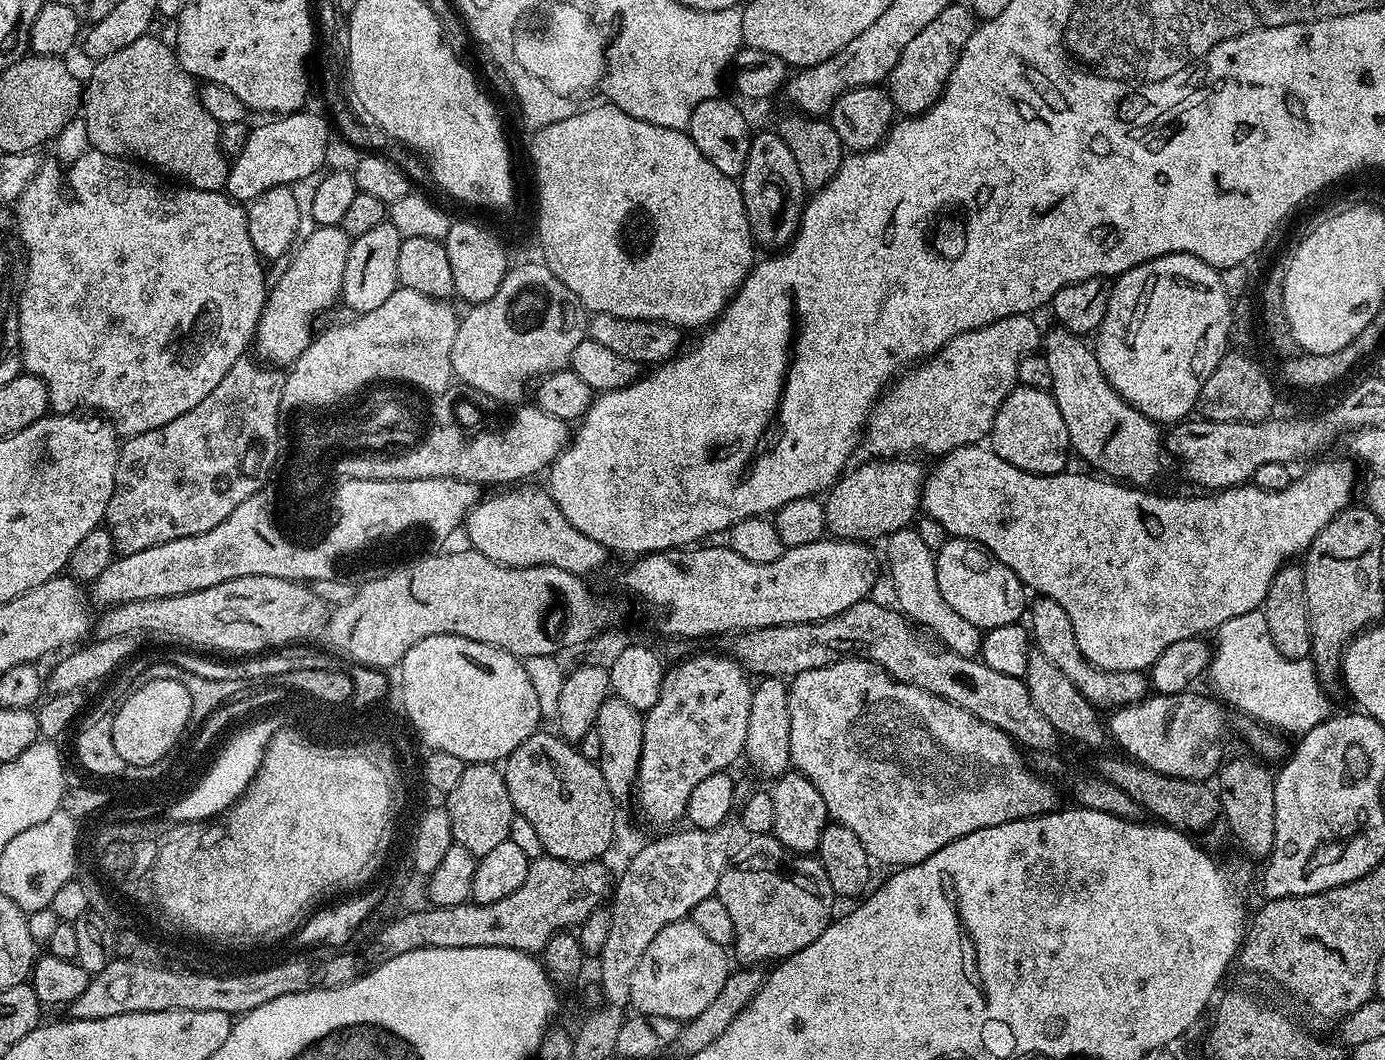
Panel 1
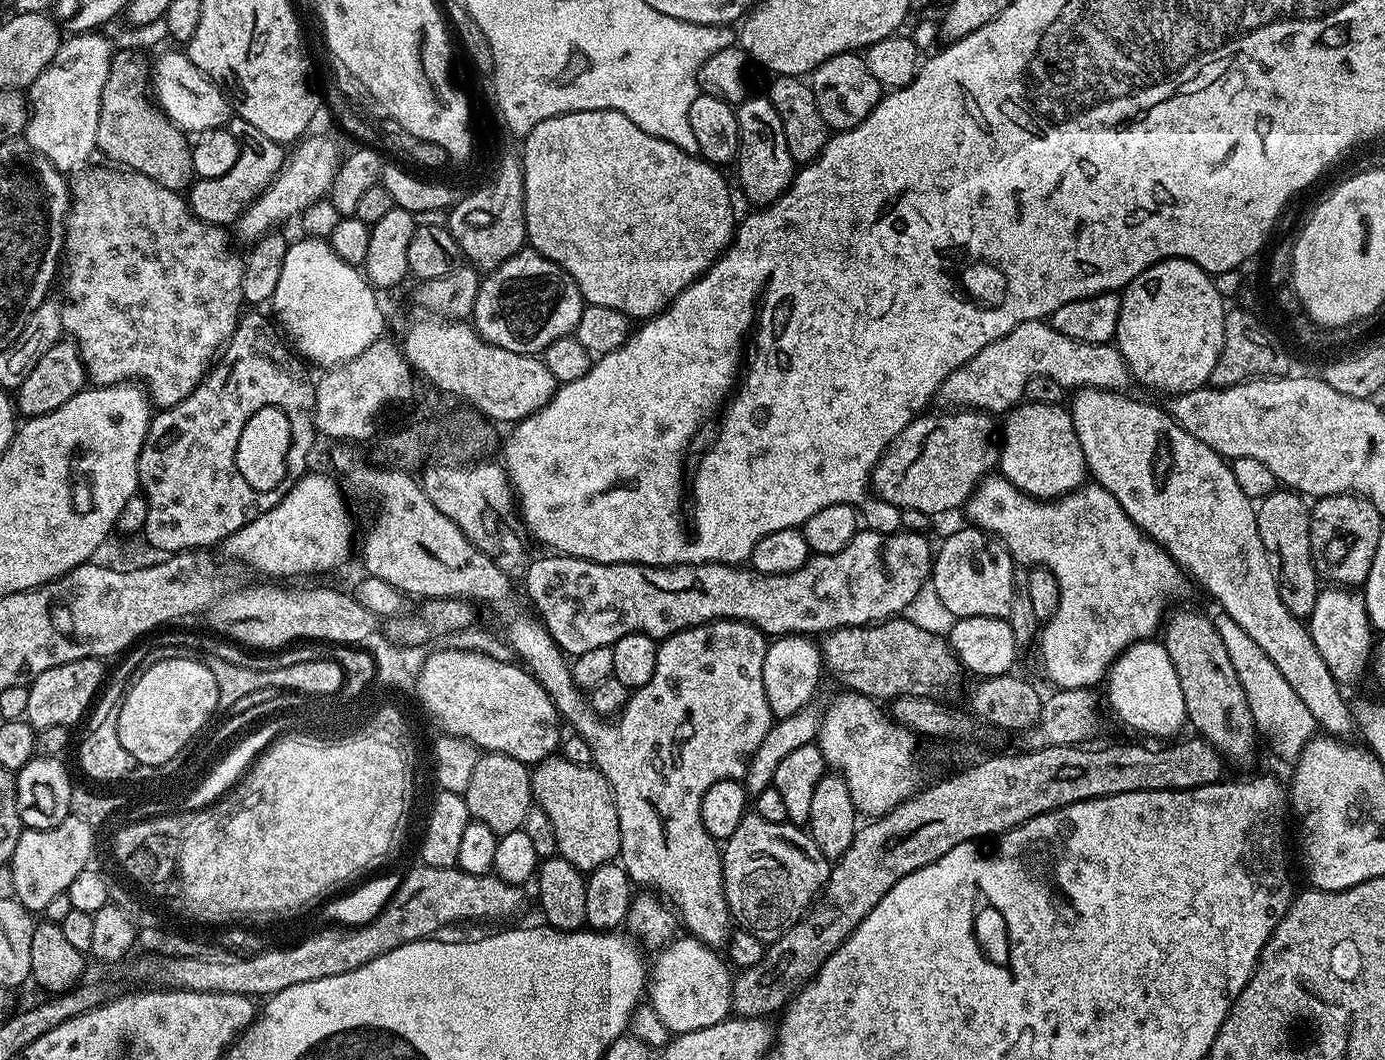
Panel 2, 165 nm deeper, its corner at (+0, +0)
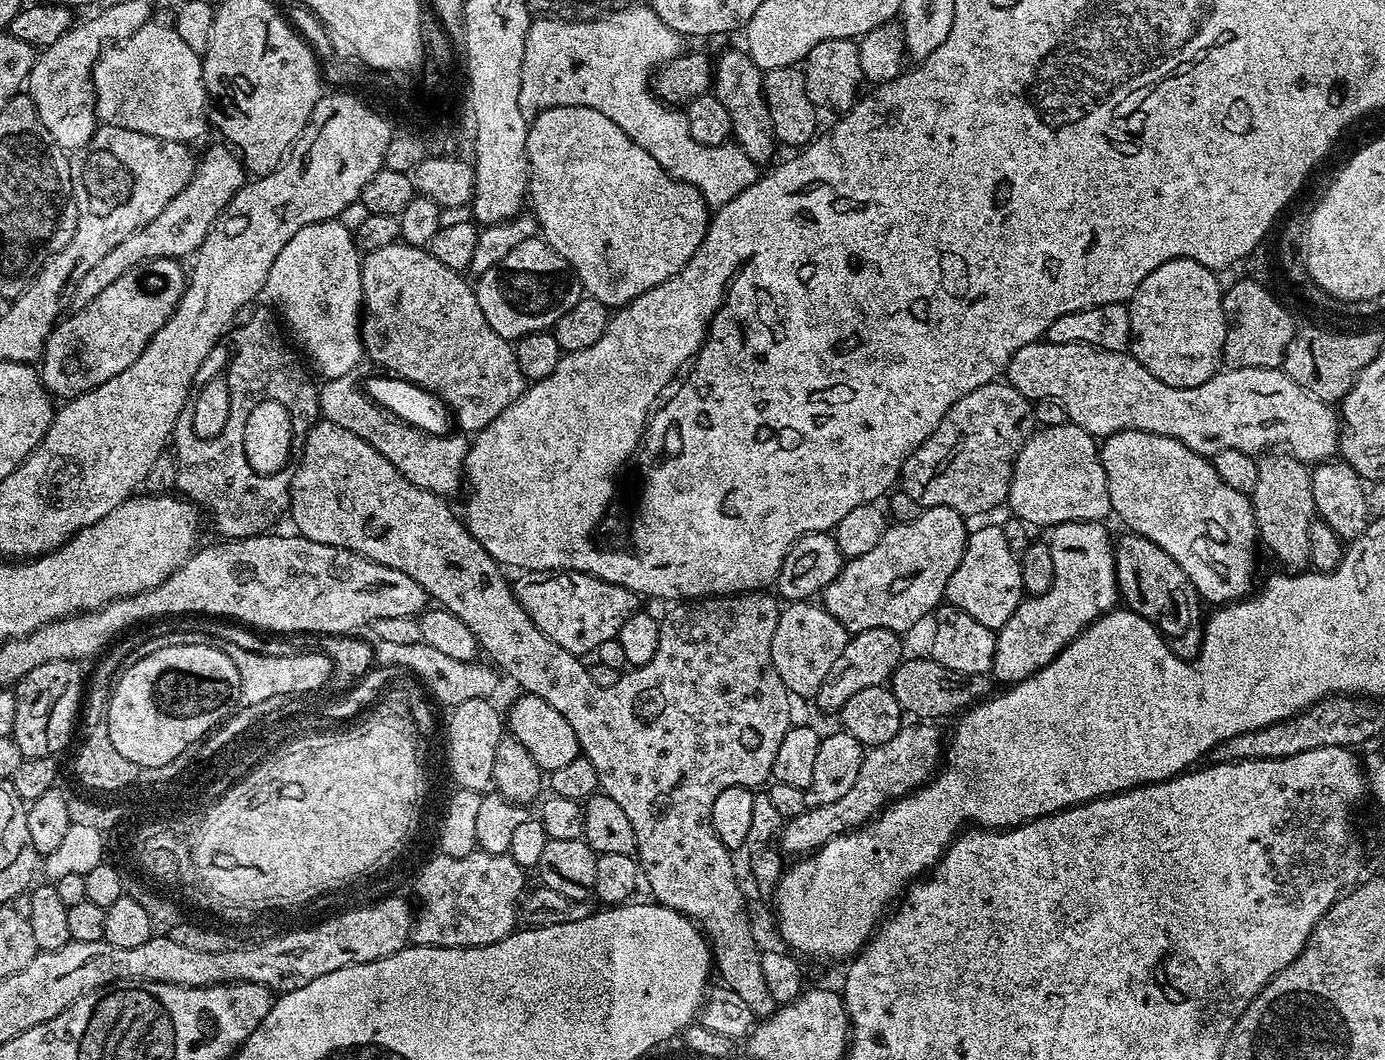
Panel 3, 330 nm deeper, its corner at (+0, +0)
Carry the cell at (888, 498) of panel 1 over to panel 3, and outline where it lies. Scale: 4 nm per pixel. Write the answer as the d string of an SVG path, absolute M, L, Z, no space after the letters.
M993 382L986 386L978 386L978 390L970 390L966 398L958 398L958 402L954 402L954 406L946 410L942 422L938 422L934 434L930 434L930 438L926 438L922 446L914 449L910 458L906 458L900 471L899 487L924 508L946 506L958 510L965 518L980 516L999 504L1001 507L1008 499L1016 456L1024 443L1031 438L1036 427L1033 401L1018 394L1018 390L1014 390L1012 384Z

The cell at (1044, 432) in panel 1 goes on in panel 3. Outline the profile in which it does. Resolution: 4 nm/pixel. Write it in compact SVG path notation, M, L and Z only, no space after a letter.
M1071 422L1049 428L1037 427L1016 456L1006 508L1012 511L1009 513L1015 519L1021 520L1023 524L1033 529L1051 530L1056 525L1066 522L1107 521L1107 516L1111 517L1113 510L1110 502L1110 486L1106 482L1106 470L1100 461L1097 437L1091 436L1086 430L1082 430L1082 426Z

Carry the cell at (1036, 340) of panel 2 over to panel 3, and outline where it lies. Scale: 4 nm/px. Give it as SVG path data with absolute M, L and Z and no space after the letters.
M1037 342L1030 346L1022 346L1022 350L1018 350L1010 358L1006 369L1006 380L1014 386L1014 390L1018 390L1018 394L1022 394L1027 400L1056 400L1066 410L1069 421L1078 426L1082 426L1082 430L1086 430L1091 436L1103 438L1105 436L1113 436L1115 432L1122 430L1142 430L1143 432L1153 432L1154 434L1162 434L1166 438L1174 438L1181 440L1186 446L1190 446L1190 450L1194 450L1197 454L1204 457L1217 456L1222 450L1242 450L1253 454L1264 454L1269 450L1283 449L1289 456L1293 456L1296 460L1300 460L1303 464L1315 466L1321 462L1328 462L1337 455L1340 447L1340 426L1341 421L1338 419L1338 412L1331 404L1326 404L1324 401L1314 398L1306 390L1302 390L1302 386L1298 386L1298 382L1294 382L1280 368L1228 368L1216 372L1206 382L1202 382L1202 386L1194 386L1193 388L1175 388L1174 386L1166 386L1166 382L1158 382L1158 378L1154 378L1154 374L1150 374L1150 370L1146 370L1146 366L1142 366L1136 361L1135 356L1128 352L1107 352L1104 348L1095 348L1089 344L1050 344L1047 342Z

